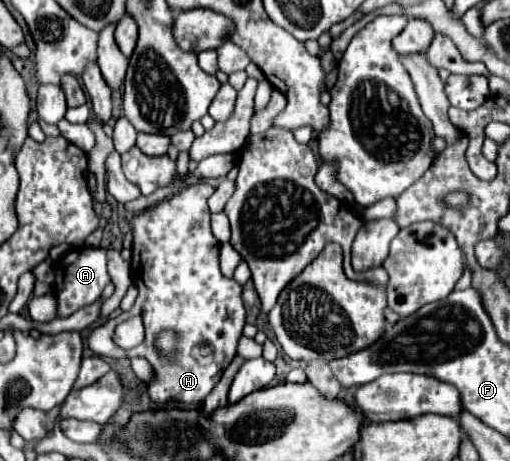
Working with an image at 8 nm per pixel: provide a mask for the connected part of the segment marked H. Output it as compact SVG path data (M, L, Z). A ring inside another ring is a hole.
M196 183L134 217L130 275L132 283L138 287L138 297L130 311L120 313L116 319L108 319L104 325L96 327L88 339L90 349L102 357L144 357L154 369L148 395L160 407L170 407L172 403L202 405L220 381L224 369L232 363L246 323L242 287L226 279L218 267L220 243L210 231L210 213L206 205L212 193L214 187ZM132 317L142 317L146 329L144 341L134 349L120 349L112 339L114 329ZM164 329L174 329L180 335L180 355L174 363L164 363L164 359L156 355L154 339Z

